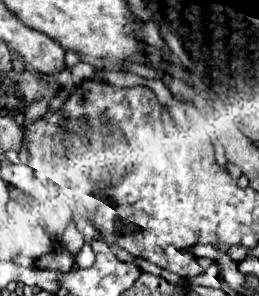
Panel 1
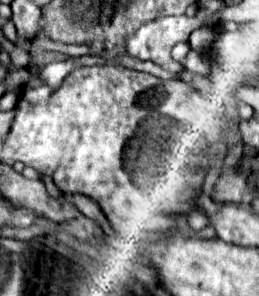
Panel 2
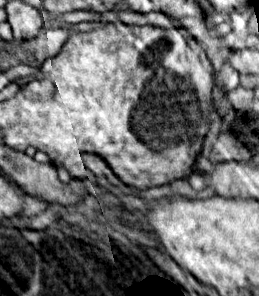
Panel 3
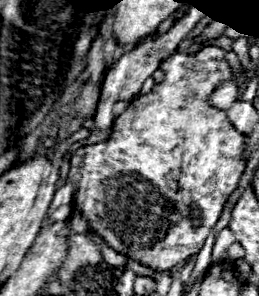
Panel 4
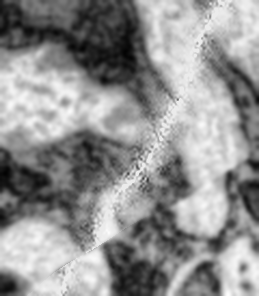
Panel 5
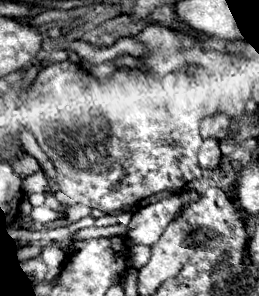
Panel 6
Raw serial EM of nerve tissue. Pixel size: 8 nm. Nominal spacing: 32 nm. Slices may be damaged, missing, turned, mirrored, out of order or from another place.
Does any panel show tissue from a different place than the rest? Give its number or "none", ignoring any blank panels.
5

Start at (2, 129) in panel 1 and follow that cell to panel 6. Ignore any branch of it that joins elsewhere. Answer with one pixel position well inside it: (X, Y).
(28, 162)

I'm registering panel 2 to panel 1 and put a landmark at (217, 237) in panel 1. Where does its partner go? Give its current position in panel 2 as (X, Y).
(29, 111)

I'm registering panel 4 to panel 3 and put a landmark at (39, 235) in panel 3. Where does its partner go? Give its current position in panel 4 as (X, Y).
(82, 51)

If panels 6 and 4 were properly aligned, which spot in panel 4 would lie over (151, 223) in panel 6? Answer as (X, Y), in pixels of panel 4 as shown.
(248, 214)

